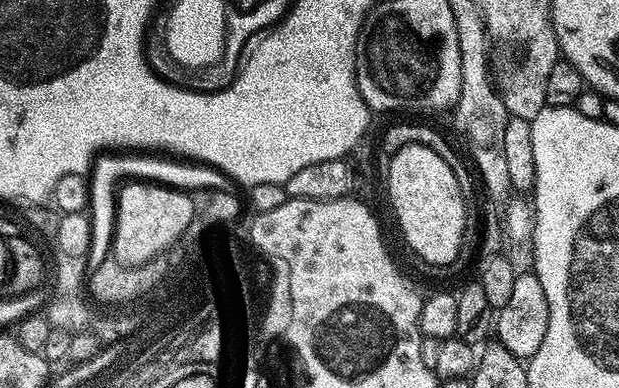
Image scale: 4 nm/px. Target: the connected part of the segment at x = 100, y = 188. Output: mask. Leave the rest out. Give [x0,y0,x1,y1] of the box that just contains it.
[89,141,231,243]

